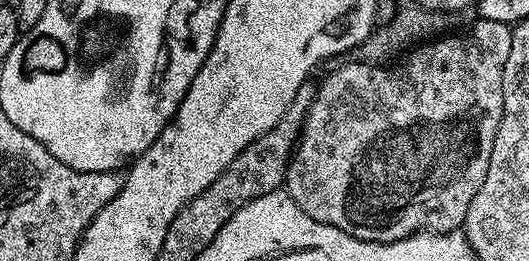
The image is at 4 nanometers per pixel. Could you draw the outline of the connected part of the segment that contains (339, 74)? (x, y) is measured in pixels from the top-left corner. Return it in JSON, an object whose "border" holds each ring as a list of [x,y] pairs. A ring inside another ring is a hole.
{"border":[[[478,17],[464,32],[453,32],[412,47],[396,64],[374,64],[356,60],[357,62],[339,67],[334,74],[327,75],[322,80],[321,87],[316,87],[293,156],[285,170],[283,186],[291,200],[295,200],[295,204],[299,204],[299,208],[303,208],[303,212],[307,212],[311,220],[331,224],[359,240],[394,242],[422,232],[446,234],[449,230],[461,230],[465,225],[467,208],[471,208],[471,200],[475,200],[475,192],[483,188],[487,164],[491,164],[495,132],[499,132],[499,124],[503,120],[503,64],[507,64],[507,55],[511,52],[512,35],[510,23]]]}

